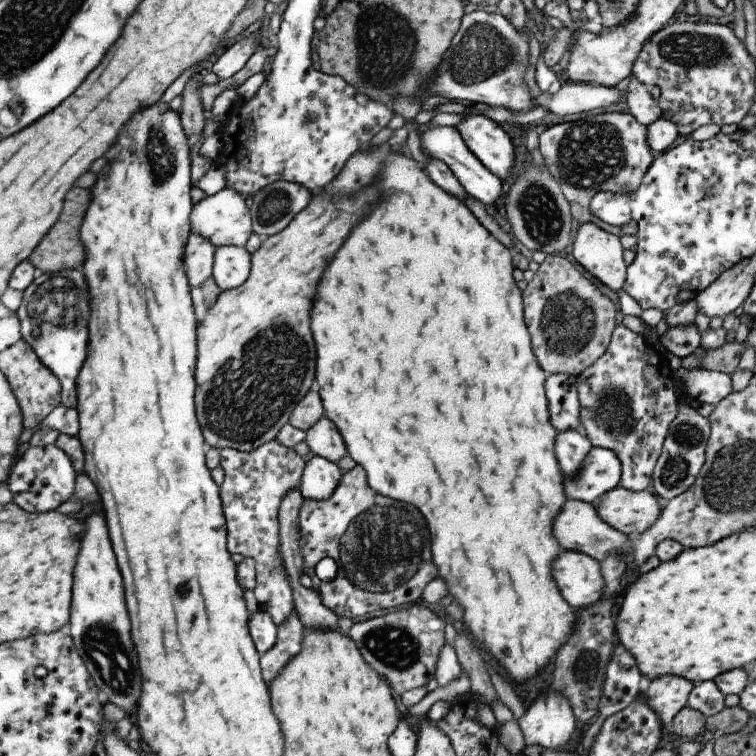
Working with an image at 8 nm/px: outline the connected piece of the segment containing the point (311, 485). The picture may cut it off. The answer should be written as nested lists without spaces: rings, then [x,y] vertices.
[[[310,455],[300,478],[299,490],[303,498],[310,498],[312,501],[326,500],[334,494],[341,477],[341,469],[336,463]]]

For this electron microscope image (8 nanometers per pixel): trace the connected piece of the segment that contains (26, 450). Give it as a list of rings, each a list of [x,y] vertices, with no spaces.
[[[54,444],[43,447],[25,446],[16,458],[6,484],[12,493],[13,502],[31,513],[56,510],[74,494],[77,472],[68,455]]]

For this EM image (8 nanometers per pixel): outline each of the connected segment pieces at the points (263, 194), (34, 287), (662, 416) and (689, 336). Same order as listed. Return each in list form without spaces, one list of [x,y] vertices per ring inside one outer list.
[[[277,181],[264,186],[252,198],[253,232],[262,238],[278,234],[308,206],[311,198],[308,188],[300,184]]]
[[[60,270],[56,273],[39,273],[38,277],[23,291],[22,304],[15,313],[24,342],[34,350],[40,362],[60,382],[60,406],[78,408],[76,376],[84,364],[88,348],[88,286],[78,270]]]
[[[620,324],[612,334],[606,353],[576,378],[580,420],[582,420],[581,431],[592,447],[612,450],[620,458],[622,462],[620,486],[630,491],[645,490],[650,486],[654,468],[660,458],[668,430],[678,414],[680,404],[674,391],[674,380],[668,358],[664,357],[668,354],[662,354],[652,346],[654,344],[646,342],[643,336]]]
[[[695,324],[688,326],[669,326],[659,338],[662,348],[681,360],[693,354],[700,346],[701,333]]]

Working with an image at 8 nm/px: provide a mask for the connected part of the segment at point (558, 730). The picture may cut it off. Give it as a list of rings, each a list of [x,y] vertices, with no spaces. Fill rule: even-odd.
[[[554,690],[539,696],[532,702],[520,720],[526,746],[540,746],[541,750],[556,750],[566,746],[576,734],[576,715],[570,702]]]

